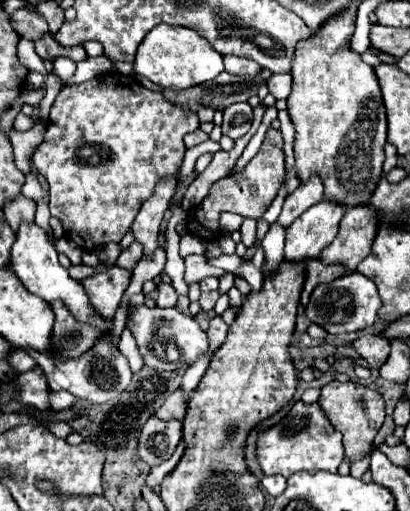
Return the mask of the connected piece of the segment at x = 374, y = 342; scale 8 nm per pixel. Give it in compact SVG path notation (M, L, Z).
M363 335L351 345L359 353L359 357L363 357L369 363L371 369L379 369L389 357L389 339L381 335Z

